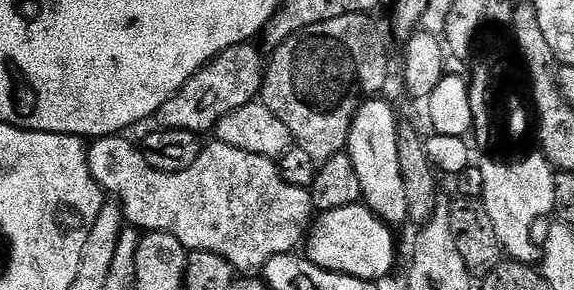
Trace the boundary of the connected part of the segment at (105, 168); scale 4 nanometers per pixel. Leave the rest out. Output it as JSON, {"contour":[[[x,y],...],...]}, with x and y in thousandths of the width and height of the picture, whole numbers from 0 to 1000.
{"contour":[[[221,472],[164,483],[152,528],[152,569],[167,641],[204,690],[216,759],[230,786],[249,803],[279,797],[298,810],[328,869],[362,866],[382,879],[416,941],[449,938],[476,886],[509,876],[514,848],[530,834],[545,766],[540,655],[495,628],[474,552],[368,486],[348,517],[343,555],[329,583],[315,597],[274,597],[253,569],[240,503],[214,476]]]}

